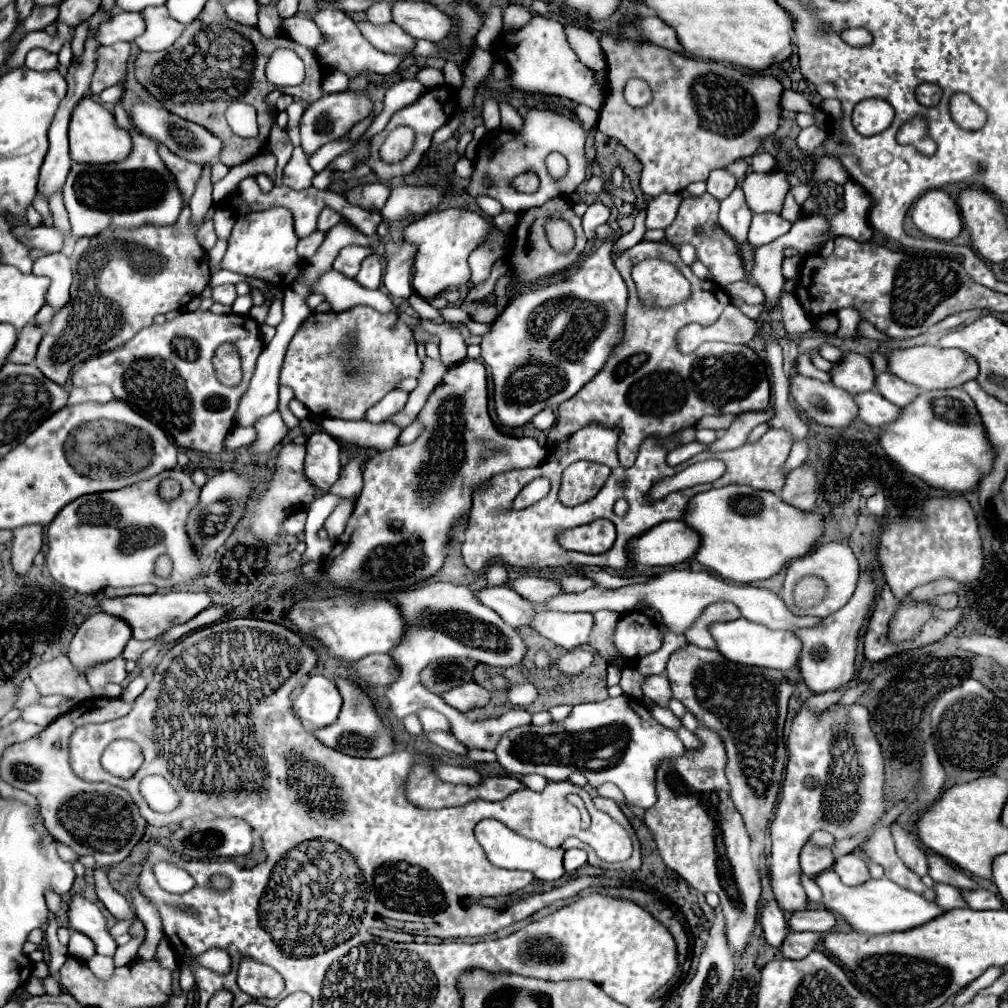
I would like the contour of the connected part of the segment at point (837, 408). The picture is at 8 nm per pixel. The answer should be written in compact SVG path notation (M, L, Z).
M796 373L790 379L790 395L794 405L820 425L846 427L856 417L852 395L832 383L822 383Z

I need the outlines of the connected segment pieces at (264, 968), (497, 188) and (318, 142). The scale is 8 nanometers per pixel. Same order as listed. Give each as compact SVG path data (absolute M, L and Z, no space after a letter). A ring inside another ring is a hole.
M244 959L238 969L238 985L244 993L260 997L278 997L284 989L284 979L268 965L260 965L252 959Z
M580 104L576 107L576 119L564 117L560 113L554 111L540 111L540 109L532 109L526 119L524 119L524 127L518 133L510 133L510 131L490 131L480 147L478 147L478 157L474 161L474 175L470 179L470 187L468 193L472 197L476 195L488 195L494 197L502 203L502 207L506 211L512 213L520 213L526 211L530 205L544 205L544 202L560 196L570 195L576 191L576 187L584 181L586 177L586 157L584 157L584 141L586 141L586 133L596 125L598 121L598 111L584 107ZM580 121L580 123L578 123ZM550 151L558 151L568 159L568 173L562 179L552 179L548 181L548 169L546 169L546 155ZM534 169L536 175L542 179L540 189L536 193L544 193L538 199L530 197L530 201L526 201L526 193L518 193L510 187L510 181L514 175L520 175L520 171L528 171ZM529 206L529 207L527 207Z
M344 91L342 95L322 95L322 99L318 99L316 103L310 103L310 107L304 111L300 119L300 137L302 137L304 153L312 155L322 145L346 135L352 129L352 125L368 117L370 111L372 111L372 101L364 93Z

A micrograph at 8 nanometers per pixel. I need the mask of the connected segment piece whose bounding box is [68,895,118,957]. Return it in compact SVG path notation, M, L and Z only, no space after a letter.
M72 895L68 901L68 925L70 929L90 937L98 955L114 957L118 945L106 927L106 917L92 901L82 895Z

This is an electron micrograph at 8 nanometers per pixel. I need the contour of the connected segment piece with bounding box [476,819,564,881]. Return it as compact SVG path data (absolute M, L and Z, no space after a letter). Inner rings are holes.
M496 819L480 821L476 825L476 839L484 847L486 857L490 859L490 863L496 865L496 867L530 871L540 881L556 881L556 879L560 879L564 875L564 867L562 867L564 849L560 849L560 847L558 849L548 849L548 847L544 847L540 843L534 843L532 839L524 839L524 837L516 835L514 831L510 831L506 825L502 825Z

